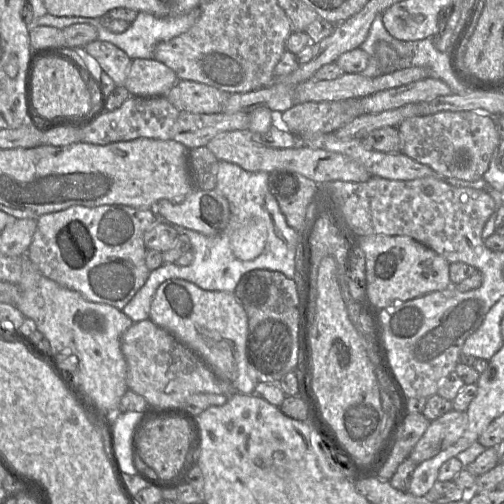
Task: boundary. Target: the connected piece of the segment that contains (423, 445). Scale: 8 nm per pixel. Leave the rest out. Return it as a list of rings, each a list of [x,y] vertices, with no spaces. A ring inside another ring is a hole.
[[[451,410],[430,422],[427,430],[419,439],[409,458],[416,464],[435,457],[441,451],[455,444],[468,425],[466,412]]]

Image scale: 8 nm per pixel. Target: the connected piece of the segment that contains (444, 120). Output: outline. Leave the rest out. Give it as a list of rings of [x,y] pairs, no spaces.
[[[439,111],[415,116],[404,120],[397,128],[401,135],[402,153],[431,167],[445,178],[466,181],[482,179],[501,140],[495,117],[474,111]]]

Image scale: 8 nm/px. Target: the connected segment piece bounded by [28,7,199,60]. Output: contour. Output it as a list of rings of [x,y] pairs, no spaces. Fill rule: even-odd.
[[[199,7],[190,11],[188,14],[176,17],[159,18],[145,12],[138,12],[136,19],[130,24],[130,27],[123,33],[113,33],[106,29],[99,18],[86,18],[77,16],[57,17],[51,14],[45,14],[38,19],[33,19],[28,24],[30,30],[36,26],[51,26],[64,29],[73,24],[90,24],[97,29],[98,40],[110,42],[123,50],[131,60],[134,59],[154,59],[155,47],[164,41],[177,37],[187,32],[197,21],[199,16]]]

